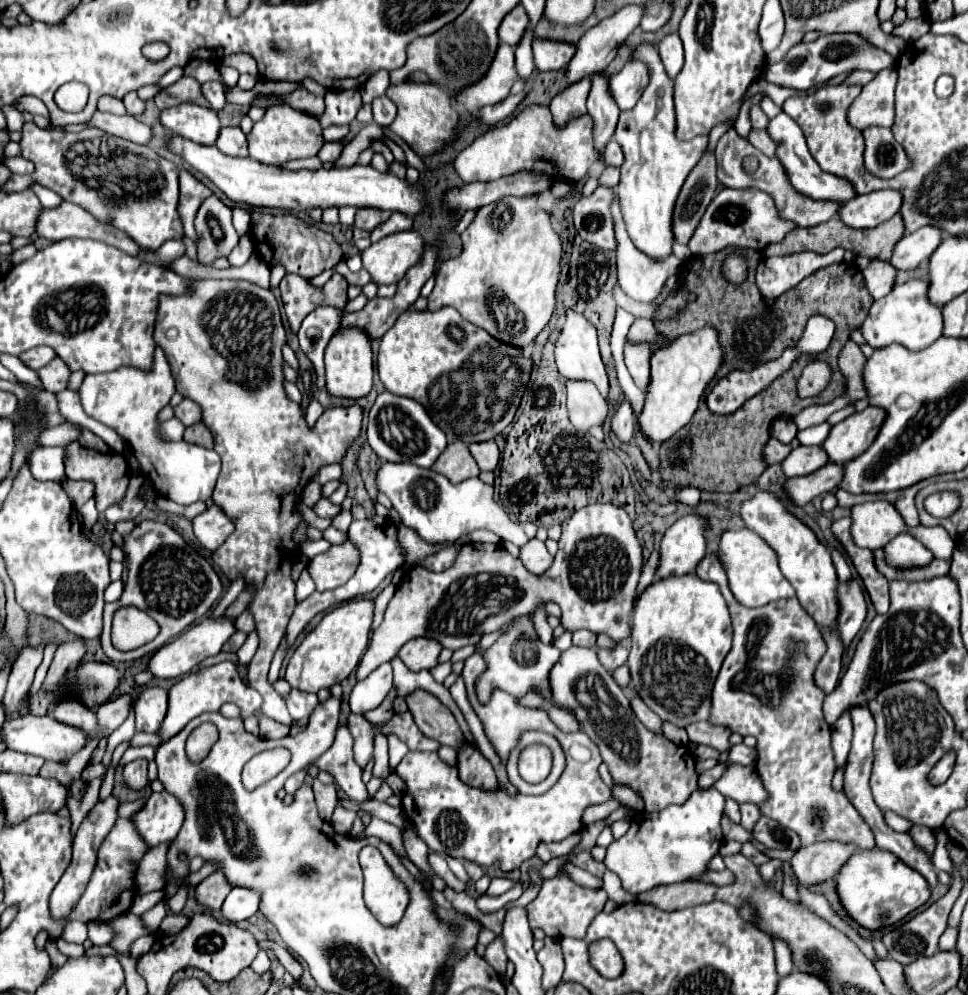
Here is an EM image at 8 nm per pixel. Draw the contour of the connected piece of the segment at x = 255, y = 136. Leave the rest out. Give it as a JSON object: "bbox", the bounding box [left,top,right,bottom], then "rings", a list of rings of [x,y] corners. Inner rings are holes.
{"bbox":[248,104,324,164],"rings":[[[278,104],[270,106],[266,110],[266,116],[254,124],[254,128],[248,134],[248,148],[250,148],[250,158],[262,162],[262,164],[282,164],[286,160],[294,158],[308,158],[316,156],[318,150],[322,148],[324,138],[322,138],[322,126],[316,116],[298,112],[290,108],[288,104]]]}

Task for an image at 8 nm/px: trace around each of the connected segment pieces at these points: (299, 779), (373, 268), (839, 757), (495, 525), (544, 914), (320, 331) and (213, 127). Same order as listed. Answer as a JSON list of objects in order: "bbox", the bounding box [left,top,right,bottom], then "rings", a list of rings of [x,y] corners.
[{"bbox":[284,768,308,794],"rings":[[[302,768],[300,772],[292,774],[292,776],[286,780],[286,784],[284,784],[284,790],[286,790],[288,794],[294,794],[294,792],[296,792],[296,790],[302,786],[302,782],[304,782],[306,774],[308,774],[308,768]]]},{"bbox":[362,230,424,284],"rings":[[[416,230],[386,236],[362,252],[362,262],[376,284],[396,284],[424,254],[424,240]]]},{"bbox":[832,712,852,768],"rings":[[[846,712],[832,726],[832,748],[834,748],[838,768],[846,766],[846,758],[850,752],[850,740],[852,740],[852,720],[850,720],[850,714]]]},{"bbox":[378,462,528,546],"rings":[[[384,462],[378,472],[378,490],[390,498],[392,506],[400,514],[402,524],[412,528],[428,544],[456,542],[464,534],[470,534],[478,528],[492,530],[502,540],[508,540],[516,546],[524,546],[528,542],[522,524],[508,518],[504,508],[494,500],[494,488],[484,484],[480,478],[468,478],[460,484],[452,484],[446,476],[416,464]]]},{"bbox":[528,866,608,938],"rings":[[[560,866],[558,874],[554,878],[544,880],[538,898],[528,906],[528,920],[530,920],[532,928],[542,928],[546,932],[546,936],[552,936],[552,938],[566,938],[566,936],[584,938],[588,924],[594,920],[596,914],[602,912],[606,900],[608,900],[606,892],[588,890],[588,888],[572,882],[572,878]]]},{"bbox":[298,306,342,389],"rings":[[[320,306],[304,318],[302,328],[298,332],[300,348],[310,358],[310,362],[314,364],[314,372],[316,372],[315,386],[320,389],[324,388],[326,384],[325,366],[324,360],[322,360],[324,358],[324,348],[328,346],[330,338],[336,334],[336,330],[340,326],[340,318],[342,318],[340,310]]]},{"bbox":[162,104,220,144],"rings":[[[180,104],[164,110],[162,126],[186,140],[196,140],[196,144],[214,144],[220,132],[218,114],[196,104]]]}]

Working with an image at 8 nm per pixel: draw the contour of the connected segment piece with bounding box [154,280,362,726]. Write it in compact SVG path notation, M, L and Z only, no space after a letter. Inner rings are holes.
M200 280L192 296L160 296L160 308L154 324L154 340L164 348L166 358L172 366L172 376L176 380L176 390L194 400L202 408L202 422L214 436L214 450L222 458L220 478L214 488L214 502L224 508L224 512L234 520L236 530L232 536L214 552L212 560L222 568L222 572L234 580L238 574L244 574L246 588L256 586L256 596L248 610L254 614L256 630L260 636L260 646L252 661L248 664L246 684L260 692L264 698L262 708L256 710L256 716L268 716L280 724L290 726L292 718L286 710L284 700L276 694L268 682L268 670L272 656L286 632L288 620L294 612L294 582L290 578L292 564L296 562L296 554L300 554L300 546L292 540L292 532L302 520L296 512L300 502L300 494L304 486L312 480L316 470L326 464L338 464L348 450L348 444L360 434L362 428L362 408L330 408L326 410L316 428L308 428L302 418L302 410L296 402L288 400L284 392L284 374L282 374L282 346L286 344L286 332L280 318L278 300L270 290L258 288L250 282L234 282L234 280ZM218 310L218 328L214 322L214 336L210 330L208 312Z

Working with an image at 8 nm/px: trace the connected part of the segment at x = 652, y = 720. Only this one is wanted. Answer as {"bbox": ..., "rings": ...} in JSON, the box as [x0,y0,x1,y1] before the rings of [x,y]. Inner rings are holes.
{"bbox":[626,686,662,734],"rings":[[[628,686],[626,692],[634,696],[630,704],[632,704],[632,710],[634,710],[634,714],[638,716],[638,720],[640,720],[648,730],[652,730],[652,732],[656,732],[656,734],[662,734],[662,720],[634,694],[634,688],[632,688],[632,686]]]}

